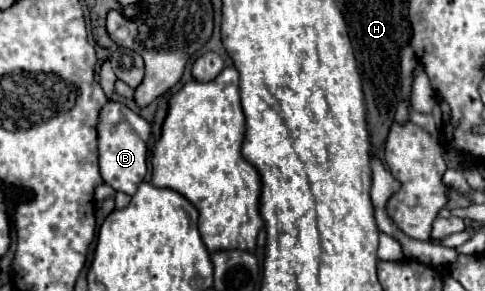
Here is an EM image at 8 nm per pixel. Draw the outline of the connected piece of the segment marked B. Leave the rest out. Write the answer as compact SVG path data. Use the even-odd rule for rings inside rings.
M108 101L100 113L98 125L98 151L100 151L100 175L102 179L114 187L116 191L134 195L138 185L144 181L146 175L146 153L148 153L148 139L150 139L150 125L144 121L136 111L130 107Z

